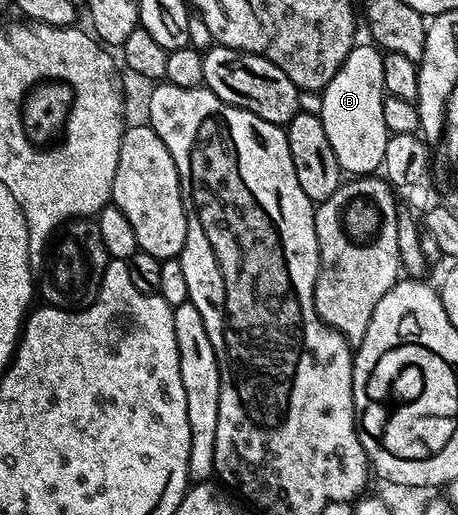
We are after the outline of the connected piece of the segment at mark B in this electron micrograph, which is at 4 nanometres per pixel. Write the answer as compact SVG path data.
M358 43L349 51L343 66L319 96L319 115L327 142L331 142L331 150L335 150L342 173L353 178L368 176L380 169L391 135L387 122L383 122L383 102L387 95L383 82L383 52L380 47L369 44Z

